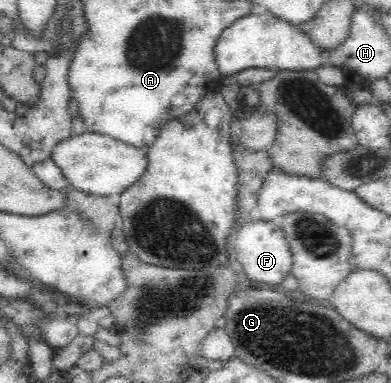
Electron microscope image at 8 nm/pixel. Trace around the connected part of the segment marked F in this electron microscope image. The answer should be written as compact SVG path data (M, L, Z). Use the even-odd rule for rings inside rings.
M249 221L240 225L234 233L231 244L235 260L242 265L248 282L280 286L286 276L293 274L293 254L290 251L285 232L282 226L279 227L272 221Z

